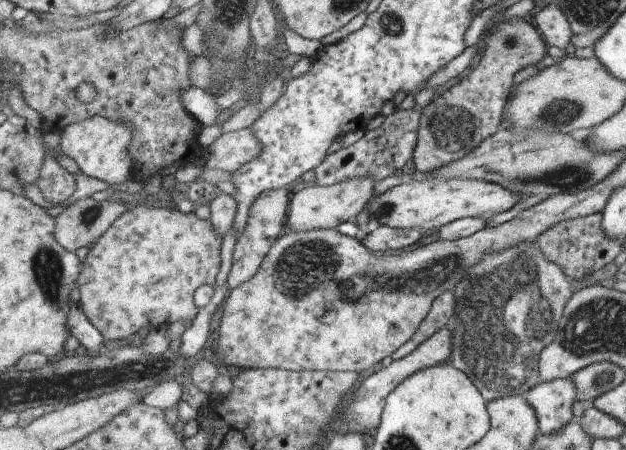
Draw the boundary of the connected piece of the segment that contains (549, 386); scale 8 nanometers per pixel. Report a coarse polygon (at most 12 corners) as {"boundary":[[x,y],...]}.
{"boundary":[[572,379],[541,381],[524,396],[540,434],[575,420]]}

